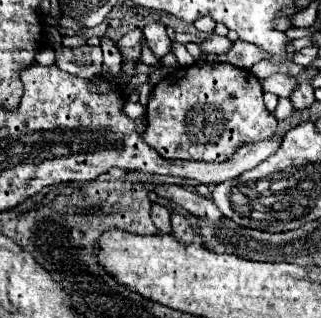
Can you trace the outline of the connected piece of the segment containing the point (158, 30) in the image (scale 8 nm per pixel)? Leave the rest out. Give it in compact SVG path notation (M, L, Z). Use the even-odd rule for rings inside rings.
M149 22L149 24L143 28L143 34L145 34L147 46L155 52L157 58L163 58L163 56L171 50L169 36L167 36L165 26L163 26L161 22Z

